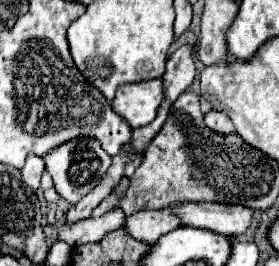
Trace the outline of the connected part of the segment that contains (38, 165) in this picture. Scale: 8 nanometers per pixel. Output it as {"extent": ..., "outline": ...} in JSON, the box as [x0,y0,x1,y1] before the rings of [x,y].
{"extent":[21,154,45,190],"outline":[[[29,154],[27,156],[27,162],[25,166],[21,168],[23,172],[23,180],[27,186],[31,186],[33,190],[39,188],[39,180],[41,180],[41,174],[45,172],[45,164],[43,164],[43,158],[37,156],[37,154]]]}

